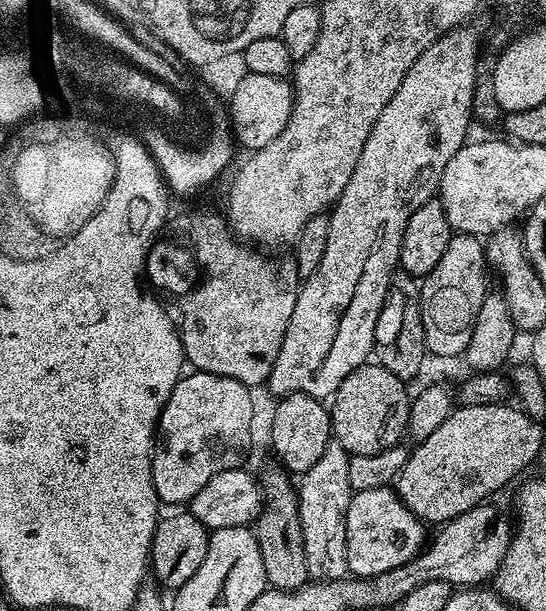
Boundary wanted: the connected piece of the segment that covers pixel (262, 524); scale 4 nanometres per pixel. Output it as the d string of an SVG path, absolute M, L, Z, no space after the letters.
M274 466L270 472L260 473L259 483L263 493L263 509L255 522L257 541L263 557L266 583L283 592L293 592L310 579L303 549L301 520L298 518L297 488L290 473Z

